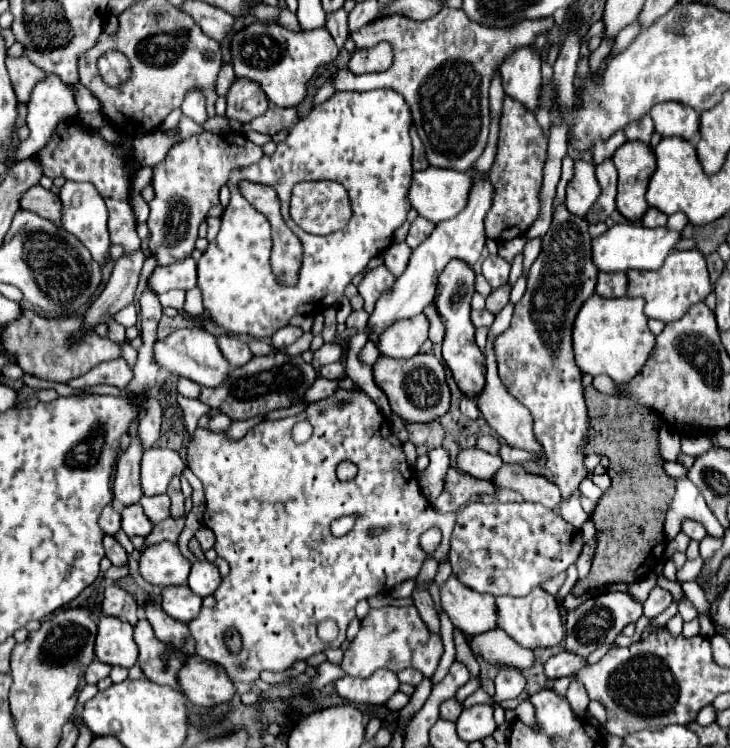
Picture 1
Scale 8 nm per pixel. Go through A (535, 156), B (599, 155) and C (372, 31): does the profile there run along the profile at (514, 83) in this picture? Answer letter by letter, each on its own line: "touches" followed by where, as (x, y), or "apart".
A: touches (519, 104)
B: apart
C: touches (510, 55)

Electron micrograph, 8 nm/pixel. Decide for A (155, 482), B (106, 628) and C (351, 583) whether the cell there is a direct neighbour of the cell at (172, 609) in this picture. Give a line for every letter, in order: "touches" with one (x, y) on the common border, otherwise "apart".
A: apart
B: apart
C: touches (195, 617)

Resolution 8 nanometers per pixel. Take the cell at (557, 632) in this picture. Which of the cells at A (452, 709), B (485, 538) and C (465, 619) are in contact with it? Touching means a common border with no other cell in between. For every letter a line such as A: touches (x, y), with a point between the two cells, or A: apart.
A: apart
B: touches (518, 596)
C: touches (495, 612)

